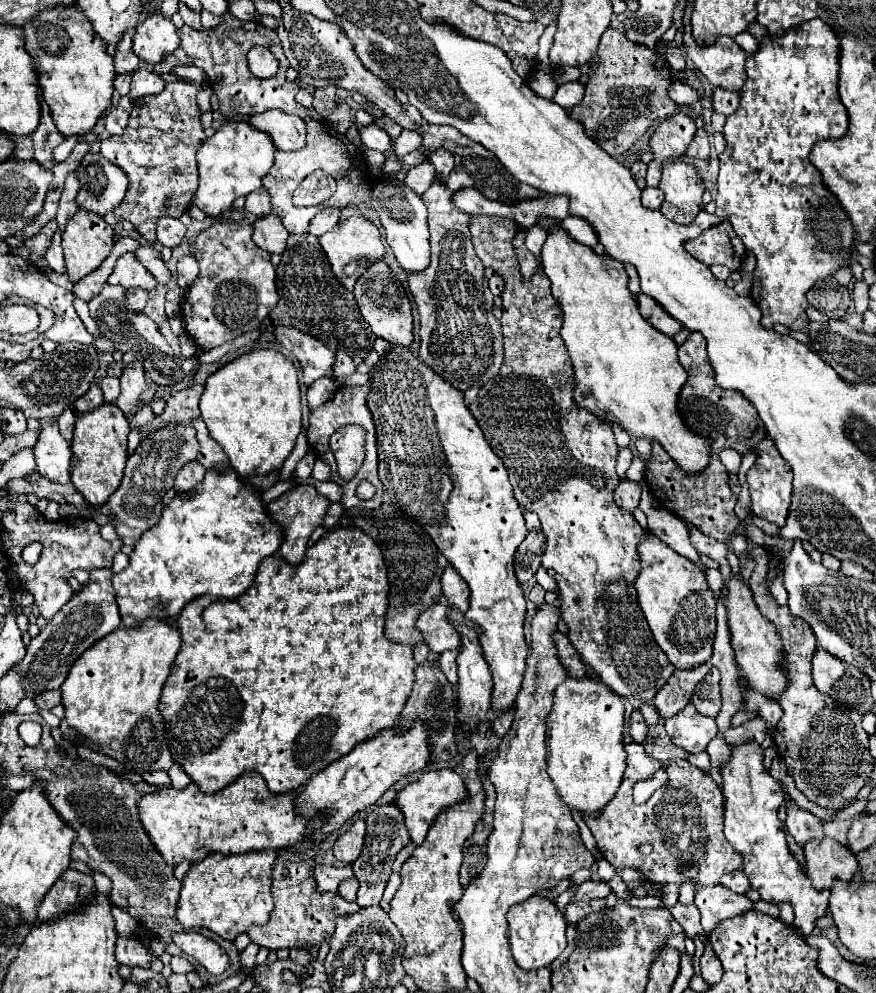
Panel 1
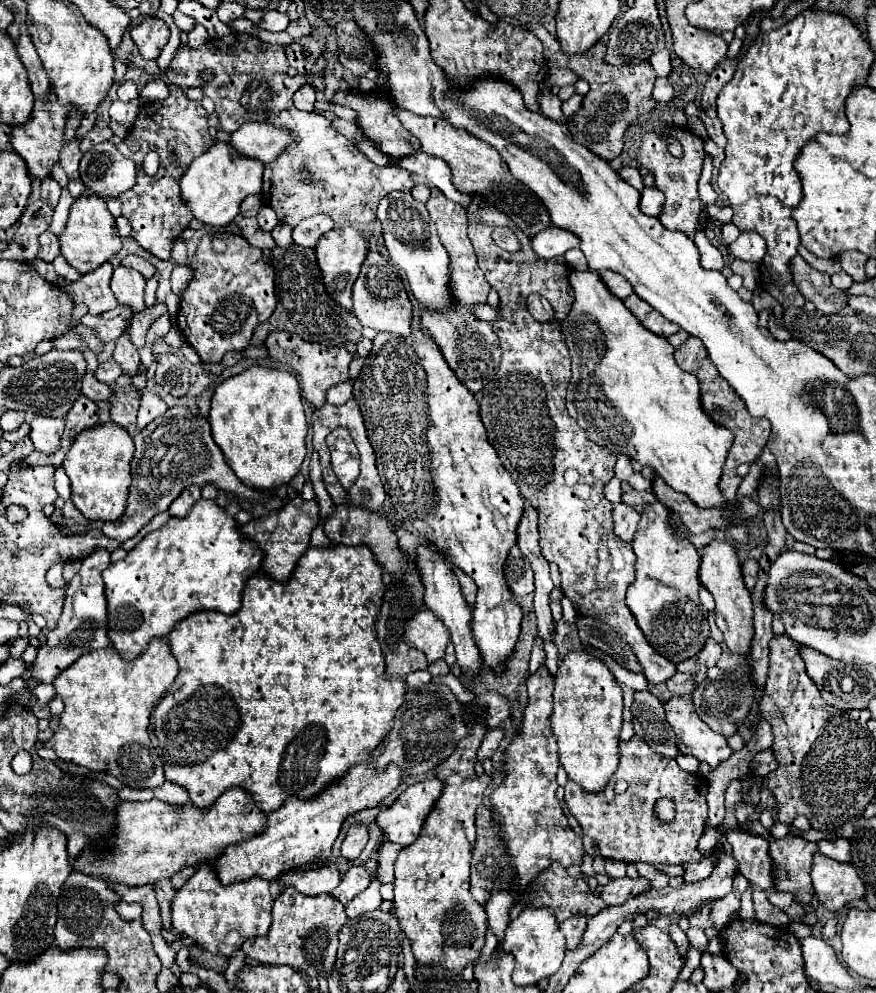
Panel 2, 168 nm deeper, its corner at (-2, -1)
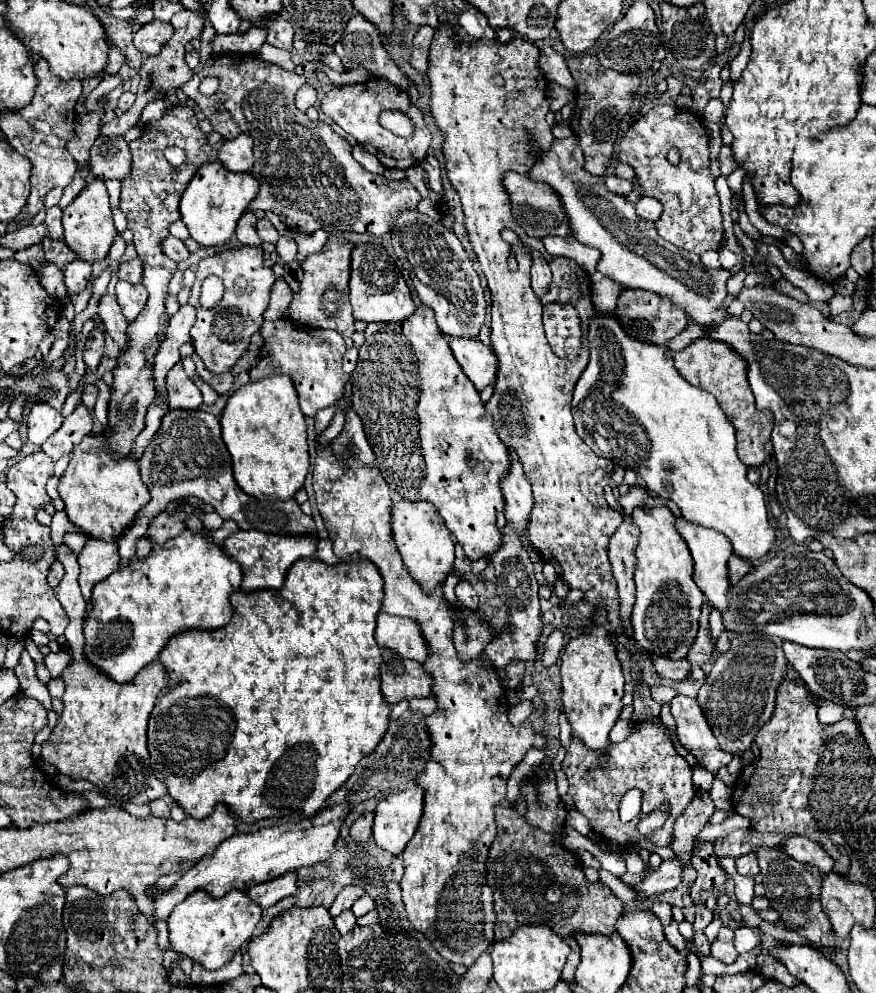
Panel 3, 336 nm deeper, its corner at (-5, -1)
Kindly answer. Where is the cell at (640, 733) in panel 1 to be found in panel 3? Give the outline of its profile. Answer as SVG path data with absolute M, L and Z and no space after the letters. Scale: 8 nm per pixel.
M619 719L619 721L615 723L613 731L611 731L611 741L623 741L623 739L627 739L627 735L631 733L631 729L633 729L633 723L631 723L631 721Z

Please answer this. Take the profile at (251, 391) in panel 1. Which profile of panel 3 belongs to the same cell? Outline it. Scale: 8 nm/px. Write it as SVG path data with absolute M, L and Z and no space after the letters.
M269 375L237 389L221 413L221 437L233 459L237 485L253 497L287 501L303 487L309 453L307 423L299 409L299 397L289 375Z

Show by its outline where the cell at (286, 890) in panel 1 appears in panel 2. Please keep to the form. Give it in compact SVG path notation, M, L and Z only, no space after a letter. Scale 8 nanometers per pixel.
M292 887L284 889L272 907L272 927L266 937L252 937L244 941L242 951L262 965L290 965L300 969L310 977L330 975L336 963L338 931L348 921L344 905L332 895L306 897L296 893Z

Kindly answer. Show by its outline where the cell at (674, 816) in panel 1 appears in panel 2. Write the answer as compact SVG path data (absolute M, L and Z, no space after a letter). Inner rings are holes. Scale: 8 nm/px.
M638 735L626 743L620 743L620 765L600 795L588 795L588 791L580 791L580 787L576 787L572 781L568 781L564 789L564 801L570 813L580 823L584 835L598 843L602 857L624 863L646 861L650 865L674 865L702 859L696 845L704 833L704 817L708 811L706 781L698 775L684 773L676 759L656 755ZM620 779L628 783L628 789L622 795L616 795L614 781ZM666 795L672 797L676 805L676 817L672 823L660 823L652 815L656 799Z

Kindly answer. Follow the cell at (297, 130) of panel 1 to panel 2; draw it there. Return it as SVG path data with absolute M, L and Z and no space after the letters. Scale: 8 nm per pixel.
M244 123L230 137L230 145L242 157L260 159L262 163L274 161L292 141L294 137L288 135L288 131L274 129L268 123Z

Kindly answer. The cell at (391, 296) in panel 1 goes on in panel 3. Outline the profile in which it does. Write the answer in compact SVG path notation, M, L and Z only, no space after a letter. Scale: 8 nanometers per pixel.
M361 243L351 257L351 305L353 317L365 323L403 323L415 313L411 291L389 253L373 243Z

